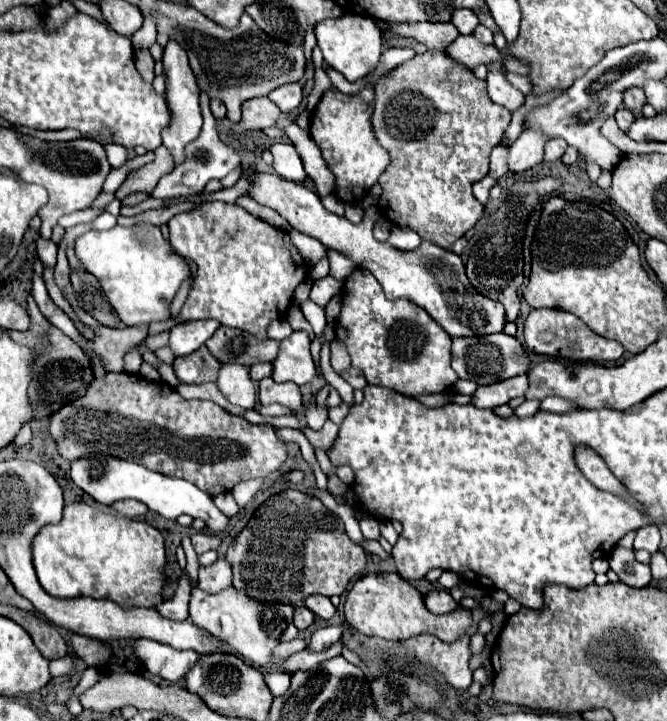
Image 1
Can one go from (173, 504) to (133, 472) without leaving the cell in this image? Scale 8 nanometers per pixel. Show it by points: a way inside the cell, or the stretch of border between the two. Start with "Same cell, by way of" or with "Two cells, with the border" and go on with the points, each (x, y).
Same cell, by way of (151, 490)

